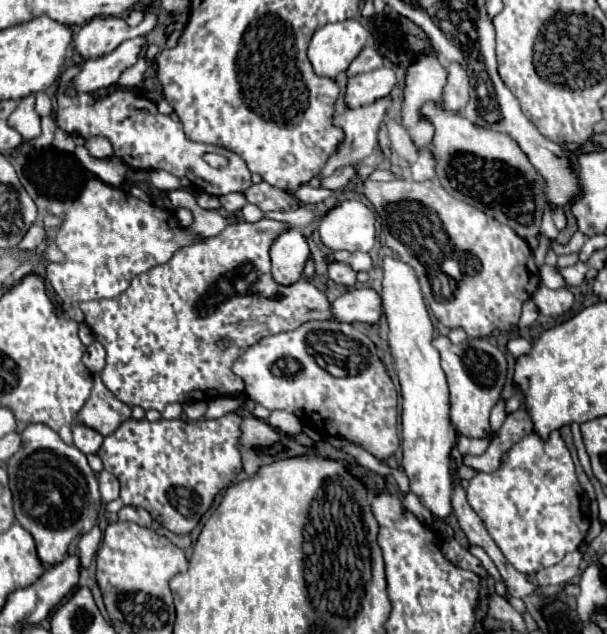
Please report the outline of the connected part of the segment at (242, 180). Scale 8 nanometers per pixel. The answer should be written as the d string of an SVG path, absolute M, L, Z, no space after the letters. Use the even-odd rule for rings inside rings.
M69 65L61 77L59 77L59 89L57 89L57 127L63 129L69 135L79 135L83 139L91 137L107 137L113 145L113 153L125 161L127 167L137 171L151 171L151 169L163 169L177 177L187 177L195 187L201 191L221 197L231 191L243 193L251 185L251 173L243 159L235 155L233 151L205 143L195 143L183 135L183 125L179 121L173 121L167 115L161 115L157 111L157 105L147 99L139 97L129 89L117 89L105 95L95 93L79 93L79 95L67 95L67 89L71 87L73 79L81 71L81 65ZM205 151L217 151L223 153L229 159L229 167L225 169L213 169L203 161Z

